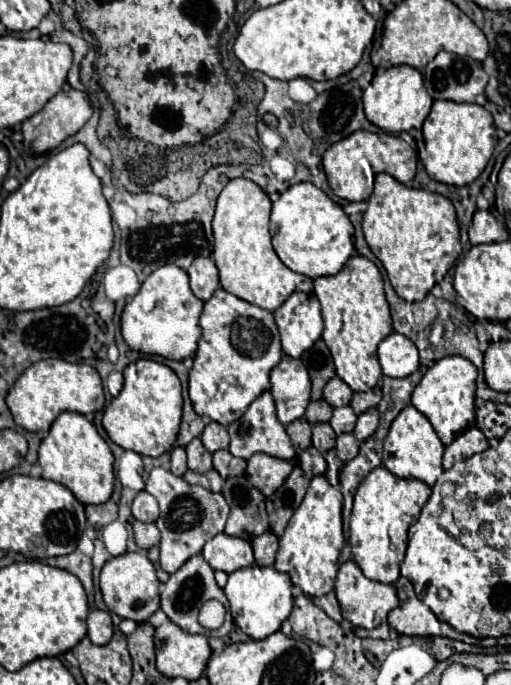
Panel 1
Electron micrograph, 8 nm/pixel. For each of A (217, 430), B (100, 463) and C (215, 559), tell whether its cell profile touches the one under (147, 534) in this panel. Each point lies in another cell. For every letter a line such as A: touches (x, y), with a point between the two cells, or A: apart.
A: apart
B: apart
C: apart

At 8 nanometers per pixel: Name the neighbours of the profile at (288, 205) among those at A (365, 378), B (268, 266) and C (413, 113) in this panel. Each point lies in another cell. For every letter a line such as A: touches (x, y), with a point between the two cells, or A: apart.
A: touches (336, 272)
B: touches (277, 254)
C: apart

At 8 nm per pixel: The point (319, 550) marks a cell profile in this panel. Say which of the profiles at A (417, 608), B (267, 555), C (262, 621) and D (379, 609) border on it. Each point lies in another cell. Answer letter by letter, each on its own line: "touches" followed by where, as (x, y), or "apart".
A: apart
B: touches (277, 550)
C: touches (284, 572)
D: touches (335, 577)

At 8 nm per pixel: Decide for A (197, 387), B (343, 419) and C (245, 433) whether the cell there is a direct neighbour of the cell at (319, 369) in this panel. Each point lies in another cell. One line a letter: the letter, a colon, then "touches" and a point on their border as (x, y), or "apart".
A: apart
B: apart
C: apart

